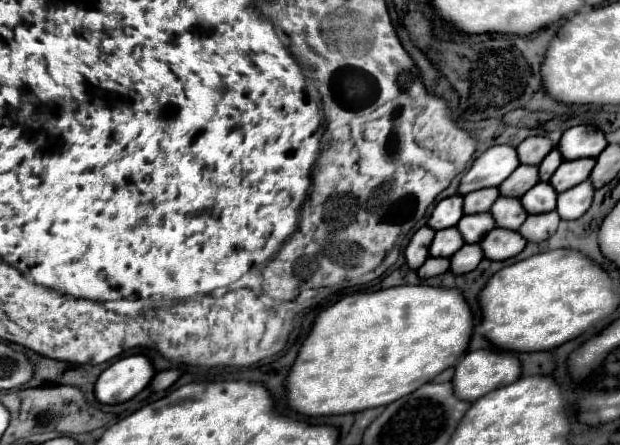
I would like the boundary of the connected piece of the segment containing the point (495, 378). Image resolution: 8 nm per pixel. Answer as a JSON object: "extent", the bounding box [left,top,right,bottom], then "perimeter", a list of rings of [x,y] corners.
{"extent":[453,350,521,402],"perimeter":[[[475,350],[455,364],[453,394],[459,400],[475,402],[491,390],[507,386],[521,376],[517,356],[501,350]]]}

